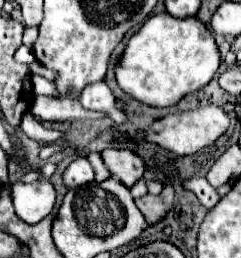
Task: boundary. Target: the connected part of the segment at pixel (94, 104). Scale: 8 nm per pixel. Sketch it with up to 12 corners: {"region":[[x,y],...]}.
{"region":[[101,80],[89,84],[81,96],[85,110],[103,112],[113,122],[123,122],[115,96]]}

